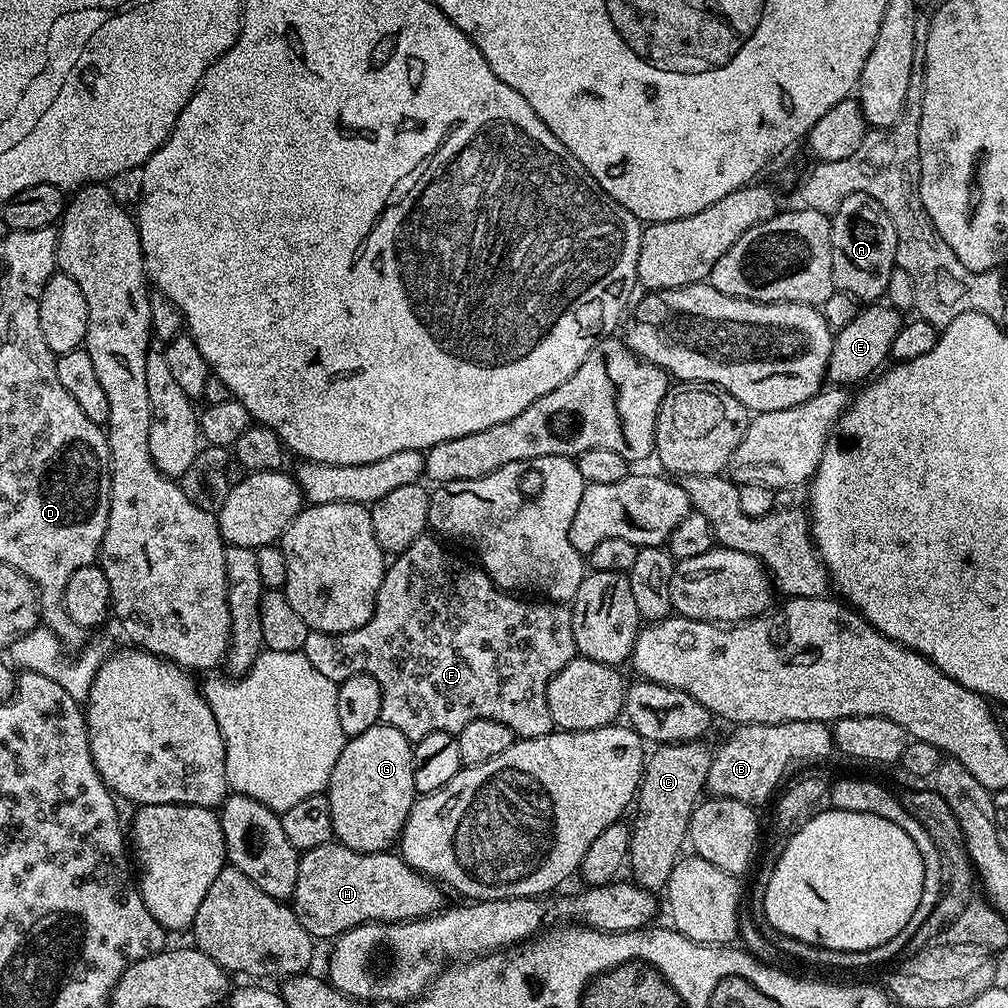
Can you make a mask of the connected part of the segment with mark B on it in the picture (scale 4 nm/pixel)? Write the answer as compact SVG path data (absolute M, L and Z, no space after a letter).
M823 720L741 724L731 731L724 745L713 751L706 788L713 797L743 804L761 806L768 799L771 801L777 795L780 779L787 774L792 760L824 760L834 752L833 729Z

